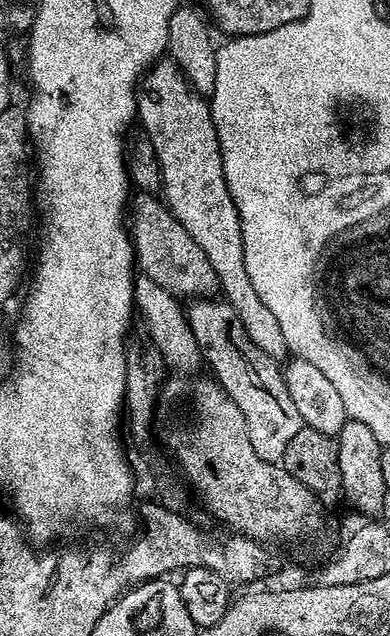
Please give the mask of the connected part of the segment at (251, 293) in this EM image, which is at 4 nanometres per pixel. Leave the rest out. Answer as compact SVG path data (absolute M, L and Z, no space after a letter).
M161 57L140 80L136 96L138 122L144 125L143 137L150 140L162 172L162 198L173 216L190 232L194 244L206 252L206 260L214 264L220 277L223 297L238 312L246 336L277 360L289 357L286 336L274 317L274 312L262 304L254 284L246 273L246 256L242 244L242 224L238 208L230 196L222 168L222 152L218 132L214 128L209 99L192 89L179 64L171 57Z

